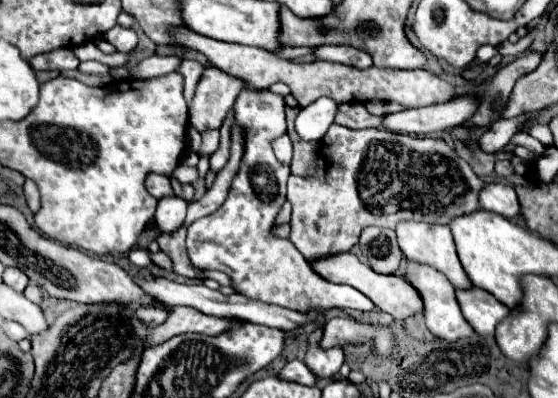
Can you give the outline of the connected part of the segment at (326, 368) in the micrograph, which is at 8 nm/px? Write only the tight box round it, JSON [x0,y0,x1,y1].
[306,329,344,377]

